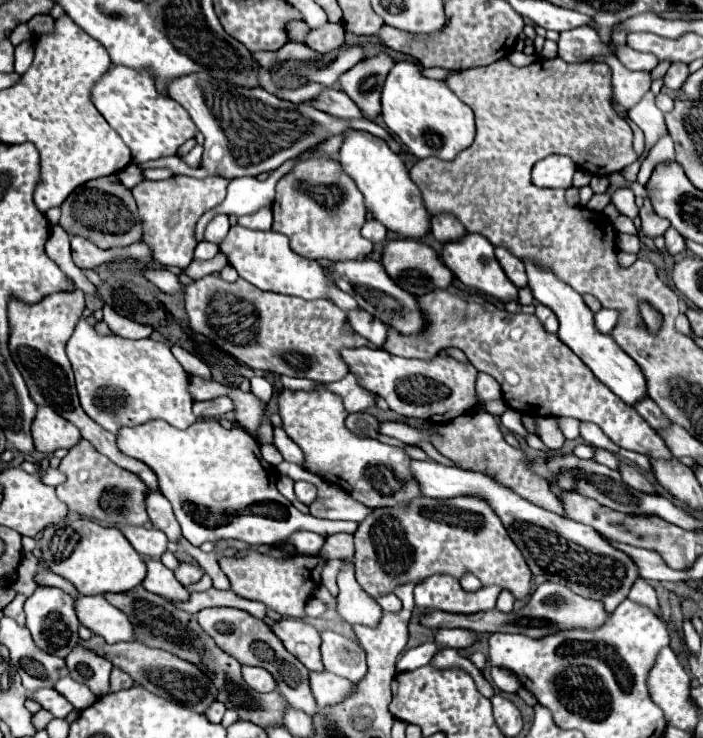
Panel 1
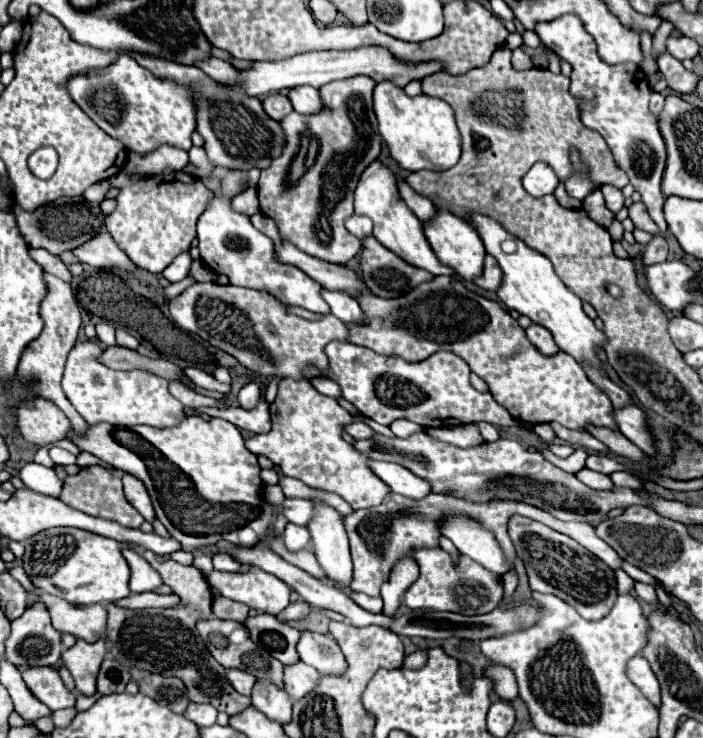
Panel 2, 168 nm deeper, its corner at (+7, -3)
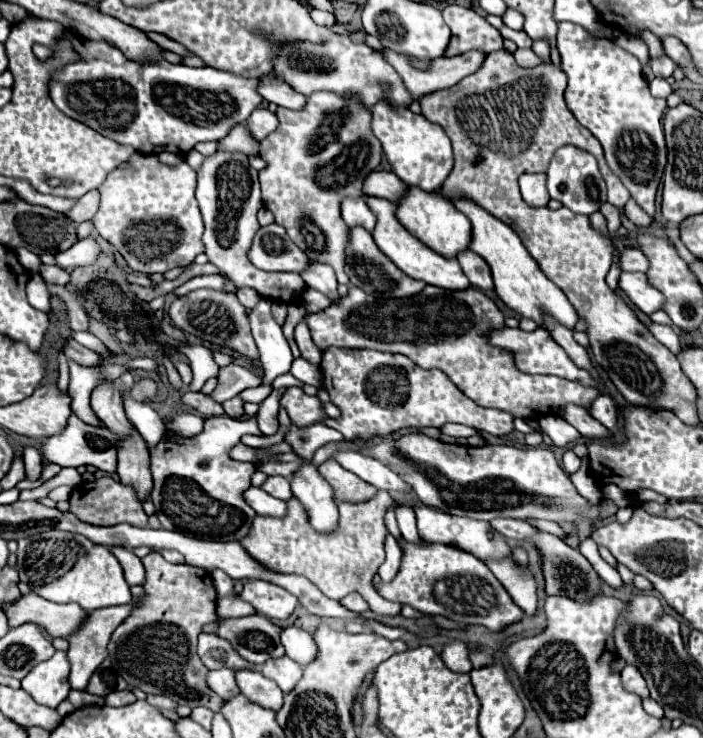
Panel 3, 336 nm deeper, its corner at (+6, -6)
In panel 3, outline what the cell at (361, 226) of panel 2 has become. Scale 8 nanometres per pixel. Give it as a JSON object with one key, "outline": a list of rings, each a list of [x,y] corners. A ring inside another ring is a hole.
{"outline":[[[346,197],[340,203],[340,209],[342,209],[342,219],[346,221],[348,227],[360,225],[366,231],[374,231],[376,215],[374,215],[374,211],[370,211],[370,207],[368,207],[368,203],[366,203],[364,197],[358,197],[358,199]]]}

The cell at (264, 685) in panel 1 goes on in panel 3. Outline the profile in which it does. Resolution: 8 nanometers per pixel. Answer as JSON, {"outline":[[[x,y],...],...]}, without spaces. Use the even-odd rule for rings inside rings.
{"outline":[[[218,669],[218,671],[208,671],[208,677],[206,677],[206,683],[208,687],[220,695],[222,699],[230,699],[234,695],[240,693],[238,685],[236,685],[236,679],[234,679],[234,669]]]}

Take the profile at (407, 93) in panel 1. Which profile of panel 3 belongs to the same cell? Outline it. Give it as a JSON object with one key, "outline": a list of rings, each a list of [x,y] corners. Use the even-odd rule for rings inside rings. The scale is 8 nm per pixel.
{"outline":[[[378,103],[372,113],[372,131],[382,143],[392,171],[406,185],[416,185],[428,193],[442,189],[442,183],[450,175],[454,163],[452,145],[442,127],[426,121],[422,115],[414,115],[410,109],[394,109],[388,103]]]}

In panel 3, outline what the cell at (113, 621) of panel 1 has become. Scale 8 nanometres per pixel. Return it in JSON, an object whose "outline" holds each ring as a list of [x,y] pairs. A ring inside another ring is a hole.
{"outline":[[[34,593],[22,595],[14,603],[2,603],[10,627],[34,623],[46,629],[52,637],[68,637],[86,619],[86,613],[76,603],[56,605]]]}

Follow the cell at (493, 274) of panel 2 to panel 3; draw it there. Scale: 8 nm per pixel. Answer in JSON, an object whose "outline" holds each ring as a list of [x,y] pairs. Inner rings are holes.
{"outline":[[[466,249],[466,251],[458,253],[458,261],[460,261],[460,267],[462,267],[464,275],[470,279],[470,283],[476,289],[482,289],[482,291],[494,289],[490,267],[488,267],[488,263],[480,255],[476,255],[474,251]]]}

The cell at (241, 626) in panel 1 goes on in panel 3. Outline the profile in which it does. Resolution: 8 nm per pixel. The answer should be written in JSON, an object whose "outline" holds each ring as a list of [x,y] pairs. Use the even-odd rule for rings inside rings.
{"outline":[[[200,633],[198,637],[198,657],[202,659],[202,663],[208,669],[222,669],[222,667],[230,667],[230,669],[242,669],[242,667],[254,667],[250,663],[246,663],[234,649],[232,645],[218,637],[216,633]]]}

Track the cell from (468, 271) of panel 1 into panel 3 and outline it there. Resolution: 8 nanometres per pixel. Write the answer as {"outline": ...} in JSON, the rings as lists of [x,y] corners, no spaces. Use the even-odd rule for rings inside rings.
{"outline":[[[408,185],[406,193],[396,203],[396,219],[402,223],[406,231],[410,231],[424,245],[428,245],[444,257],[456,257],[460,251],[468,249],[470,221],[440,193],[426,193],[414,185]]]}

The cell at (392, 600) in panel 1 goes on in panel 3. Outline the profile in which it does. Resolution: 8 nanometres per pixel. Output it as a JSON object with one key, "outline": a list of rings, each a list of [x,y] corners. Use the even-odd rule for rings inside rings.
{"outline":[[[350,593],[346,595],[342,601],[340,601],[346,609],[354,611],[354,613],[362,613],[362,611],[368,611],[368,603],[358,595],[358,593]]]}

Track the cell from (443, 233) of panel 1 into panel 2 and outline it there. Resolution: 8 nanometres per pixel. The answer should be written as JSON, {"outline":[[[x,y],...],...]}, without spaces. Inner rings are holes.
{"outline":[[[399,178],[399,192],[401,192],[403,200],[409,204],[409,208],[413,210],[413,214],[417,214],[423,224],[427,224],[427,222],[437,214],[437,208],[435,208],[425,196],[415,194],[415,192],[405,184],[405,180],[401,180],[401,178]]]}

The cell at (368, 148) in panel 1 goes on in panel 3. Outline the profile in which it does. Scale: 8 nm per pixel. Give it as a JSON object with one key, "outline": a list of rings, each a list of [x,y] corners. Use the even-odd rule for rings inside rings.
{"outline":[[[368,197],[368,205],[370,205],[370,209],[376,213],[376,217],[378,217],[376,229],[374,229],[374,233],[372,233],[376,245],[378,245],[380,251],[382,251],[386,257],[390,257],[408,277],[420,279],[420,281],[424,281],[424,283],[428,283],[428,285],[434,285],[434,287],[442,287],[442,289],[446,289],[446,291],[464,291],[464,289],[472,287],[454,257],[448,259],[448,257],[438,255],[438,253],[432,251],[430,247],[422,245],[414,235],[410,235],[410,233],[398,223],[398,219],[396,219],[396,215],[394,215],[396,205],[394,205],[392,201],[378,199],[378,197]]]}

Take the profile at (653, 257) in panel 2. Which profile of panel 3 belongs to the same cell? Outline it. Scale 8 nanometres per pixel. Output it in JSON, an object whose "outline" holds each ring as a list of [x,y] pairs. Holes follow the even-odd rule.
{"outline":[[[624,249],[620,251],[618,257],[618,265],[622,271],[646,271],[648,269],[648,259],[644,257],[644,253],[640,249]]]}

